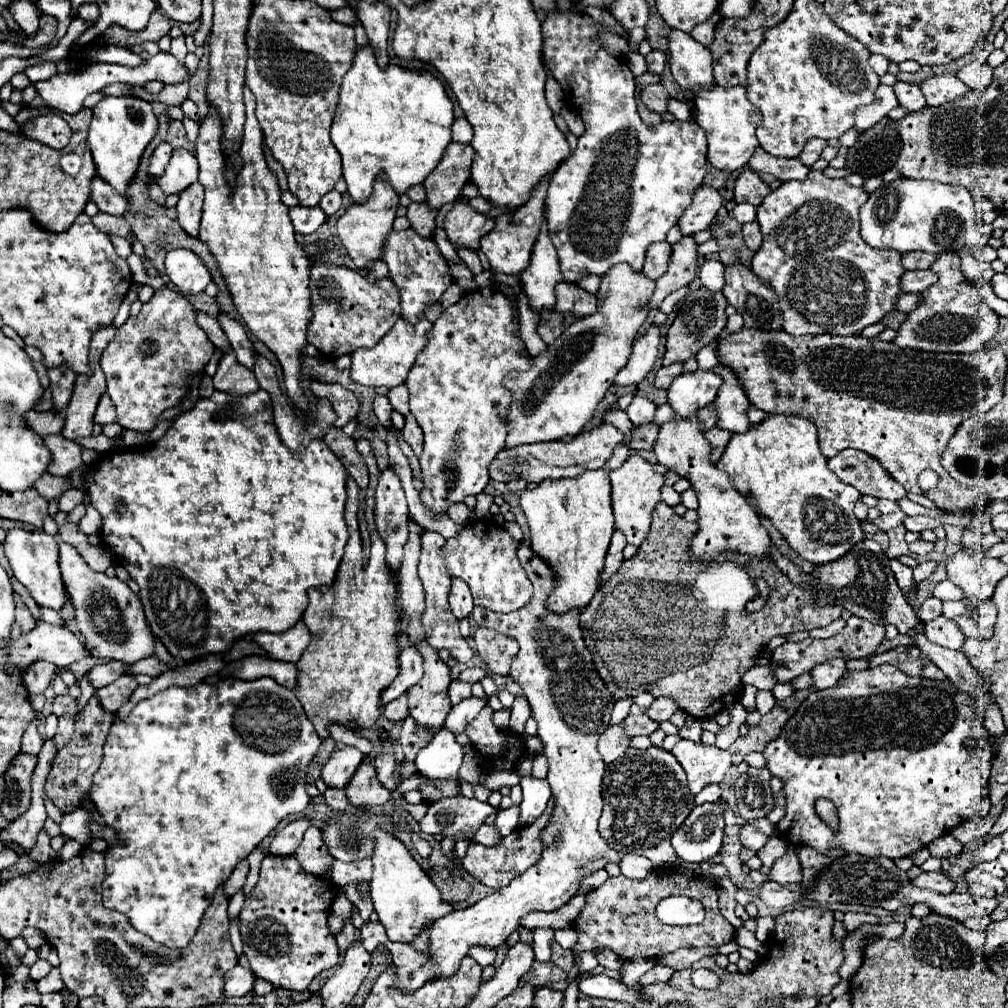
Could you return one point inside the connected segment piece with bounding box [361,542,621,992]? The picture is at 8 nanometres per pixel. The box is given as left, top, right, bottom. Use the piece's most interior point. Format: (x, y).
(572, 706)

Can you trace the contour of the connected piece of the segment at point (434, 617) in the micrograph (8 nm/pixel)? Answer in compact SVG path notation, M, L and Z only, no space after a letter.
M425 532L421 536L421 562L419 562L419 578L423 582L425 588L425 612L423 612L423 636L427 638L427 644L435 650L449 650L451 658L455 658L457 662L469 662L473 660L473 650L467 644L467 640L459 634L459 622L457 618L451 614L449 608L449 588L451 588L451 578L447 576L447 568L441 556L441 548L445 544L445 538L437 532Z

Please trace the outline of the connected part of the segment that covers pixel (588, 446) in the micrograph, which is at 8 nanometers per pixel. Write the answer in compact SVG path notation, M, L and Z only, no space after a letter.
M647 422L643 426L635 426L631 432L631 438L627 438L623 432L619 432L611 424L601 424L593 430L585 430L579 436L571 440L555 440L555 442L537 442L537 444L523 444L515 448L503 448L497 456L495 462L489 466L489 476L491 480L497 482L511 482L515 478L523 478L531 484L539 484L547 478L567 478L567 476L577 476L579 472L585 470L595 470L601 468L613 454L613 448L619 444L627 444L631 450L653 450L655 438L659 432L657 422Z

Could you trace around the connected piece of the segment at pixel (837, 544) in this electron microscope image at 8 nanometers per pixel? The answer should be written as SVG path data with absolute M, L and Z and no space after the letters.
M769 414L765 422L751 426L749 432L733 434L725 448L725 454L717 462L717 468L729 474L733 486L743 496L753 496L761 514L771 520L771 524L783 534L795 552L817 566L823 562L835 562L835 558L843 558L851 546L859 544L865 538L859 520L853 514L853 506L861 494L853 486L839 482L839 478L835 478L835 474L827 468L827 458L817 446L817 428L805 418Z

